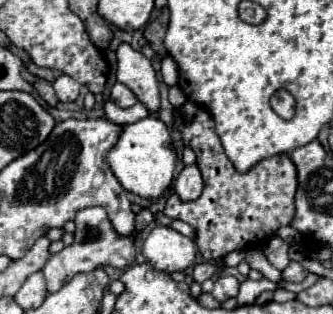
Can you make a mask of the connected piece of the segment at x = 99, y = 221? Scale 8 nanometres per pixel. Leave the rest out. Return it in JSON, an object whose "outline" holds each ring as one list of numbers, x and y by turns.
{"outline":[[87,207,87,209,81,209,75,217,75,239,69,247,65,247,63,251,51,255,45,263,45,279,47,279,47,291,49,293,55,293,59,291,67,281,71,281,77,273,83,273,83,271,93,271,97,267,103,267,103,265,109,265,109,267,117,267,117,269,127,269,135,263,135,237,139,231,143,231,149,223,153,221,153,213,149,209,141,209,137,215,135,215,135,231,127,237,119,235,109,219,107,219,107,213,105,209,101,207]]}

